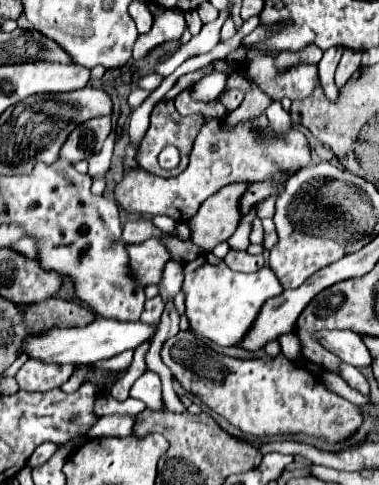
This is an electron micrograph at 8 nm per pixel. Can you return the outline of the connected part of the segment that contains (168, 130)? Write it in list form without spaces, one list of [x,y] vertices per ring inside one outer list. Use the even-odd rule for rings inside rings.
[[[171,99],[171,101],[159,101],[159,103],[153,107],[149,131],[147,131],[147,135],[143,137],[143,141],[141,141],[139,149],[137,149],[137,157],[135,157],[135,159],[137,159],[139,167],[147,169],[147,171],[153,173],[153,175],[161,175],[161,177],[179,175],[179,173],[185,169],[185,165],[187,165],[185,159],[189,157],[191,147],[193,147],[193,141],[195,141],[195,137],[197,137],[197,133],[201,131],[203,125],[205,125],[203,115],[181,117],[181,115],[175,111],[175,103],[173,103],[173,99]],[[165,145],[175,145],[175,147],[179,149],[179,153],[181,153],[181,161],[179,161],[179,165],[177,165],[175,169],[171,169],[171,171],[165,171],[165,169],[161,169],[161,167],[157,165],[157,155],[161,153],[161,149],[163,149]]]

